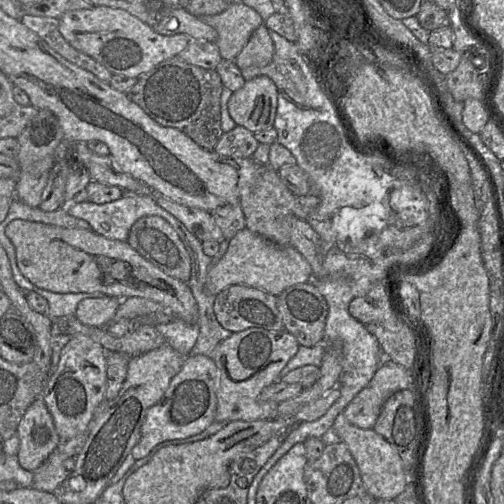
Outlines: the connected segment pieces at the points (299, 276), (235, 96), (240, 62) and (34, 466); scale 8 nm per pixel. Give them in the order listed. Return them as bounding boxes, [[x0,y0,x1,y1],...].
[[205,228,312,297],[228,76,277,133],[234,24,274,69],[15,397,62,471]]

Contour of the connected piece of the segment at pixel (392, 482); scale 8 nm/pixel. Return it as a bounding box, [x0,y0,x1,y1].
[333,413,410,500]

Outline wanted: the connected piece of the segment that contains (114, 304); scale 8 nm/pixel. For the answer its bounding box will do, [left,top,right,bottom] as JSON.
[75,297,121,328]

